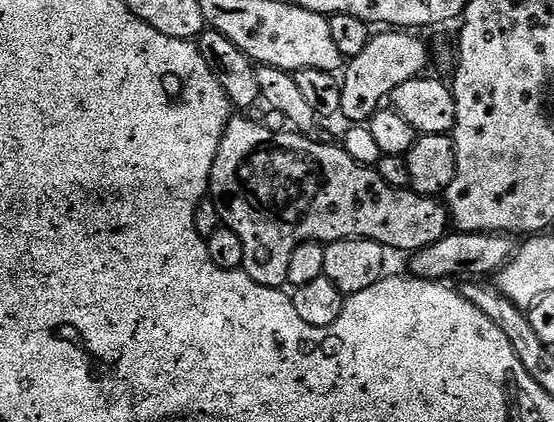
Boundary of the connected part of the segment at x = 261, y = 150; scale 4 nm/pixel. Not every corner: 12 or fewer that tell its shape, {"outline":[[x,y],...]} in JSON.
{"outline":[[239,113],[209,198],[241,270],[288,286],[302,243],[414,253],[446,202],[342,146]]}

